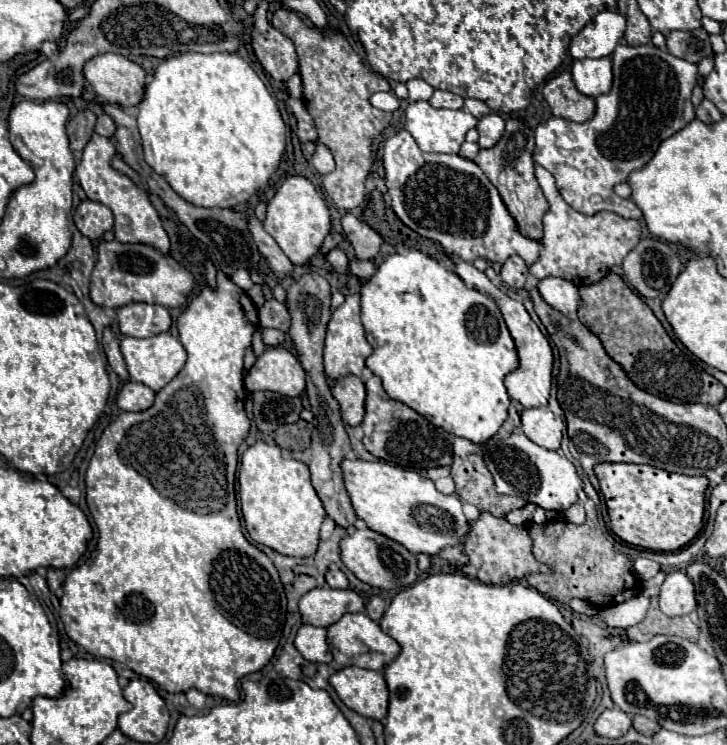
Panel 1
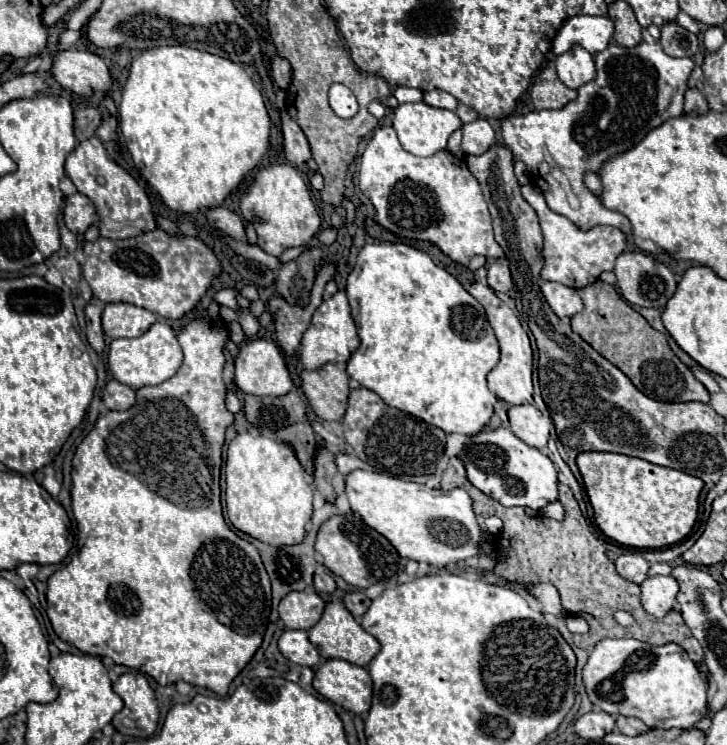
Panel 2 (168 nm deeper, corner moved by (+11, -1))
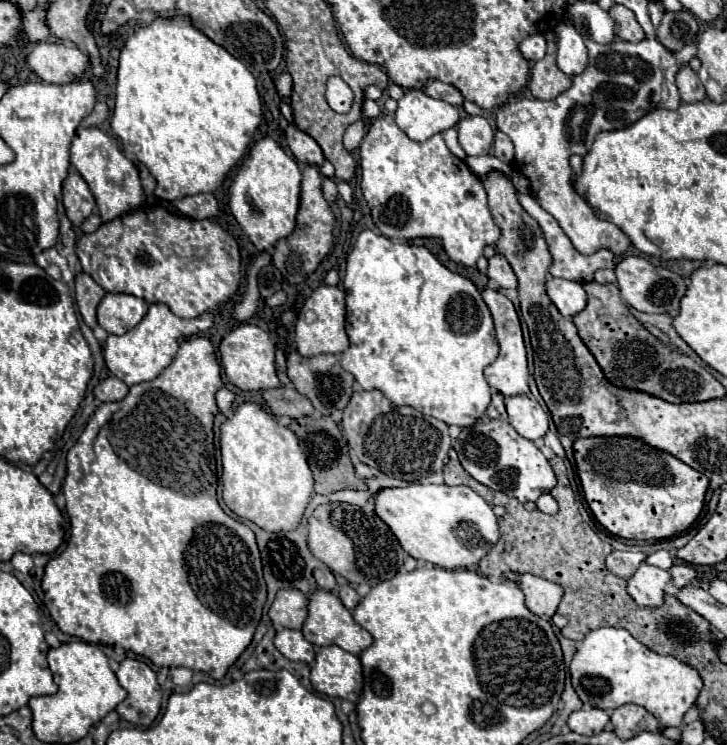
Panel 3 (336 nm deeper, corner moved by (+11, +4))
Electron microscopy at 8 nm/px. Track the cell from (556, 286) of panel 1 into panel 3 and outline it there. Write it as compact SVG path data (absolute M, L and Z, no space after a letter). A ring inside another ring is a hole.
M549 278L547 280L547 294L557 306L557 310L571 318L587 306L587 292L579 282L563 280L563 278Z

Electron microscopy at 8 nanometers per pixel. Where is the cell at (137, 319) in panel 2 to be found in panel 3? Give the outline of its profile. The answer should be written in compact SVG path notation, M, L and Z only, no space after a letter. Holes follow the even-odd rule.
M105 294L97 308L97 322L109 334L125 334L145 316L147 302L131 294Z

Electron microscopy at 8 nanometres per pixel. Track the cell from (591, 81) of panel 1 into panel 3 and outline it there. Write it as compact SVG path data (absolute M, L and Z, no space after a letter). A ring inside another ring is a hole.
M557 24L557 66L567 76L581 74L587 66L587 48L583 36L571 24Z

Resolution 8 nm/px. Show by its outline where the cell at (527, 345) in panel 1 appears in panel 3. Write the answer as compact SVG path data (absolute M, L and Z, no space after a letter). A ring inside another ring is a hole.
M483 290L483 300L489 306L493 320L495 320L495 332L497 332L497 342L499 342L499 356L493 364L485 368L485 378L491 388L501 392L503 396L517 396L517 394L527 394L529 392L529 370L527 370L527 354L525 354L525 344L523 344L523 334L521 334L521 324L515 312L515 306L507 296L503 296L497 290Z

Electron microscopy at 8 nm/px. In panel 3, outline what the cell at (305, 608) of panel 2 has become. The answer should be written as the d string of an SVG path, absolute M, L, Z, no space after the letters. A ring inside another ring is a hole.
M279 590L269 608L269 618L275 626L299 630L307 618L307 596L299 590Z

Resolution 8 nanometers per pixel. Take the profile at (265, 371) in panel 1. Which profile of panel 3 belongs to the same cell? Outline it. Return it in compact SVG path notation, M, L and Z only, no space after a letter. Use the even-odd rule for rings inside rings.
M239 324L233 328L223 340L219 342L221 352L221 366L231 384L241 390L269 390L281 386L275 374L275 344L271 342L269 334L255 324Z

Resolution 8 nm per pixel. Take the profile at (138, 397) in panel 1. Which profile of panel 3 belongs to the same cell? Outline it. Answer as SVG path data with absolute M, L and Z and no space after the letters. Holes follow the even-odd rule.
M107 376L103 382L99 382L93 388L93 394L99 402L117 402L117 400L125 398L127 392L129 392L129 386L125 382L121 382L117 376Z

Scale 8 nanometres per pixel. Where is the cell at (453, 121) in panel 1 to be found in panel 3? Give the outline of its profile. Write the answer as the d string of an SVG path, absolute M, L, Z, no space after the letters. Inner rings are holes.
M407 90L395 112L397 126L415 142L445 132L459 122L459 110L449 102L435 100L423 90Z

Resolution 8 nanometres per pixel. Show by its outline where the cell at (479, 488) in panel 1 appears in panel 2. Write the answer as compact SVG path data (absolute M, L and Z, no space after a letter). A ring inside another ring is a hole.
M457 457L449 459L449 463L441 475L441 489L449 491L453 487L461 487L469 493L475 513L497 515L503 521L503 531L499 533L497 545L505 549L505 559L501 563L497 563L495 573L511 583L517 581L521 585L531 585L531 583L555 585L561 595L565 611L575 617L583 617L589 623L589 627L591 627L589 635L575 635L577 647L591 649L605 637L633 637L633 639L653 643L653 645L665 645L665 643L673 641L673 643L679 643L697 665L701 663L703 649L701 649L699 641L693 637L693 633L689 631L689 627L685 625L681 613L669 611L665 617L657 619L643 609L639 585L625 581L617 573L615 563L607 557L603 541L595 537L593 526L587 523L587 519L583 517L579 503L569 487L565 487L565 485L559 487L559 501L565 505L563 521L553 521L547 517L529 519L525 515L523 507L501 507L501 503L497 503L495 499L481 495L481 491L477 491L477 487L473 487L469 483L465 467L463 467L461 459L457 459ZM515 537L517 537L517 543L515 543ZM617 609L625 609L635 617L633 627L625 629L613 621L611 615Z

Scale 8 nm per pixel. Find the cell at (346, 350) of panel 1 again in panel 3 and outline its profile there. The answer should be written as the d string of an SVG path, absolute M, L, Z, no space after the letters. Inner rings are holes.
M319 286L305 300L299 316L295 320L295 346L303 356L315 354L341 354L349 346L349 338L345 334L345 294L339 286Z

